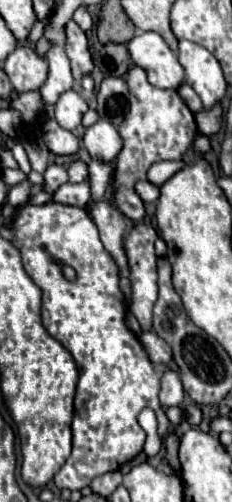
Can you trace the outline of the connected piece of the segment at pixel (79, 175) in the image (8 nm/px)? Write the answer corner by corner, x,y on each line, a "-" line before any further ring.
83,160
71,162
69,168
67,168
67,172
69,172
69,182
83,182
83,180
87,180
87,176
89,176
87,164
85,164

